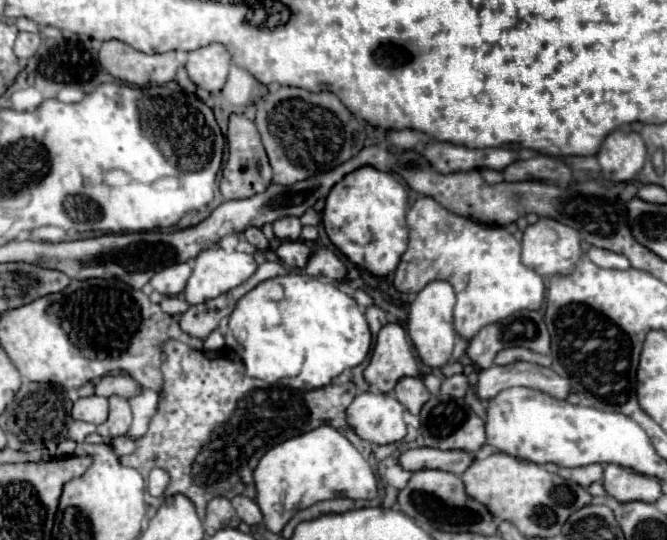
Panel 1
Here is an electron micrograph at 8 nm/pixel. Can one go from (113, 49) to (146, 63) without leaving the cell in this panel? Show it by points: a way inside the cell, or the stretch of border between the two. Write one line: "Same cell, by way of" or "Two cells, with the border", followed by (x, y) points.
Same cell, by way of (129, 58)

